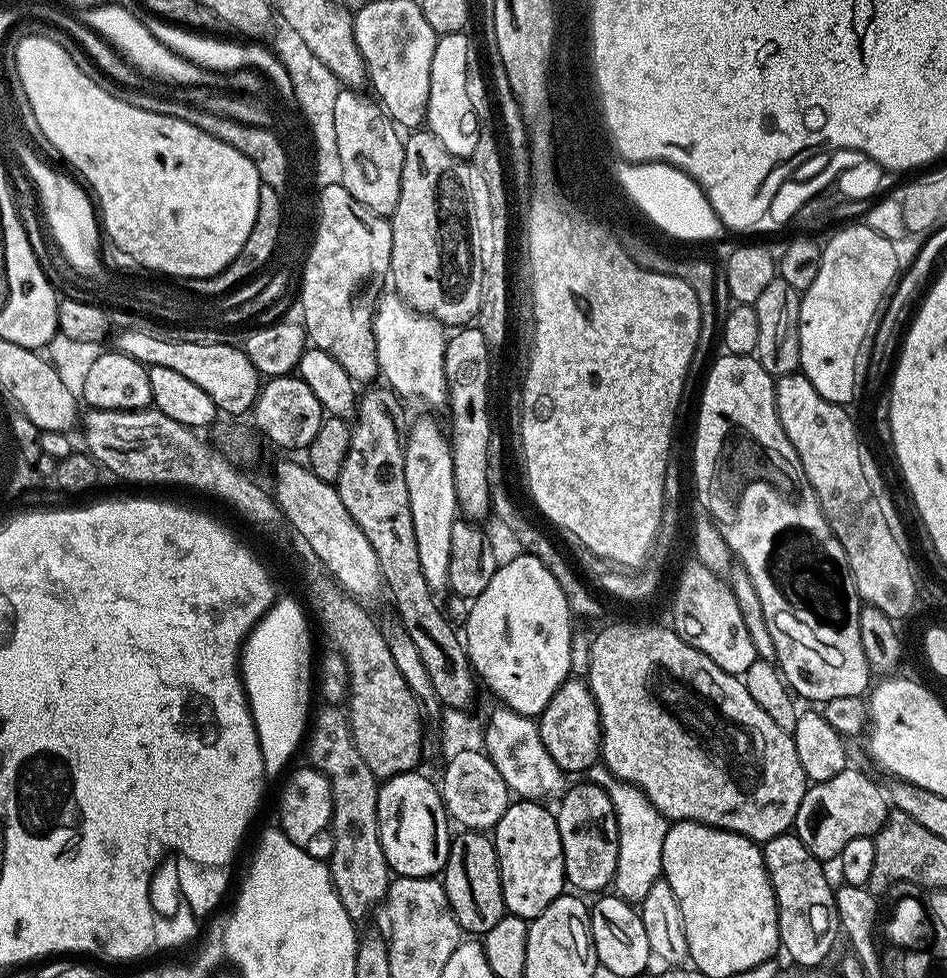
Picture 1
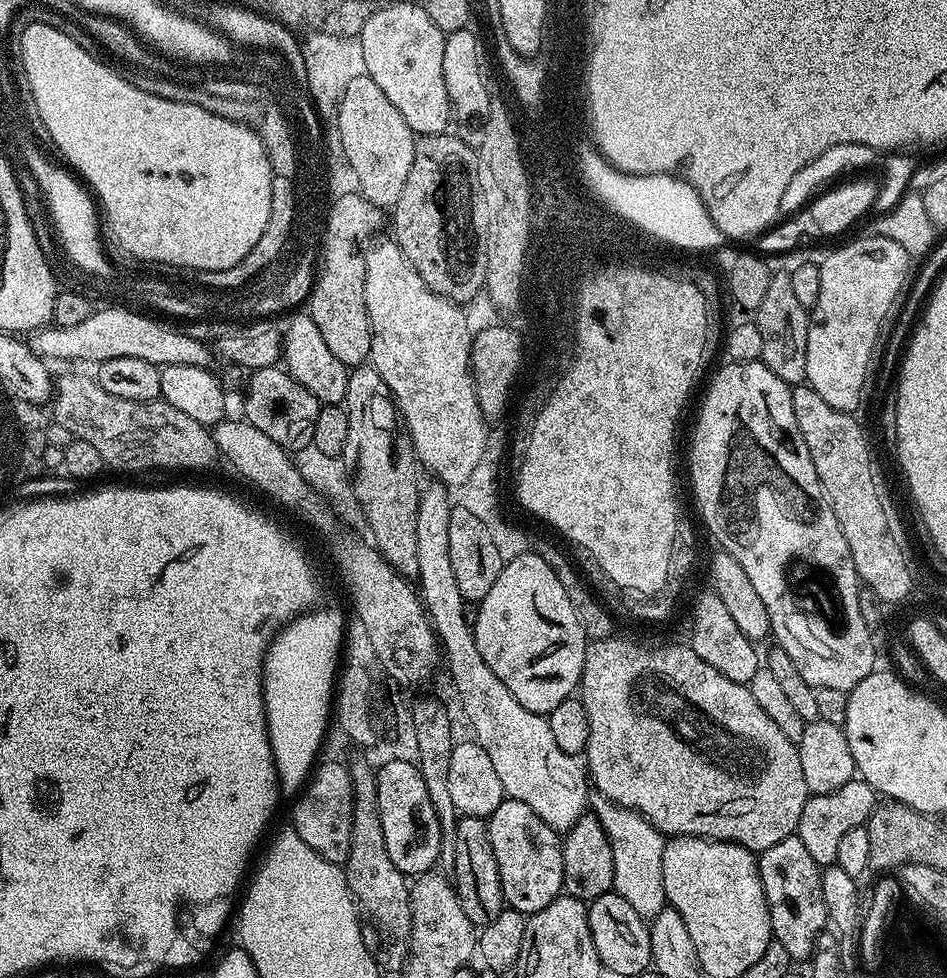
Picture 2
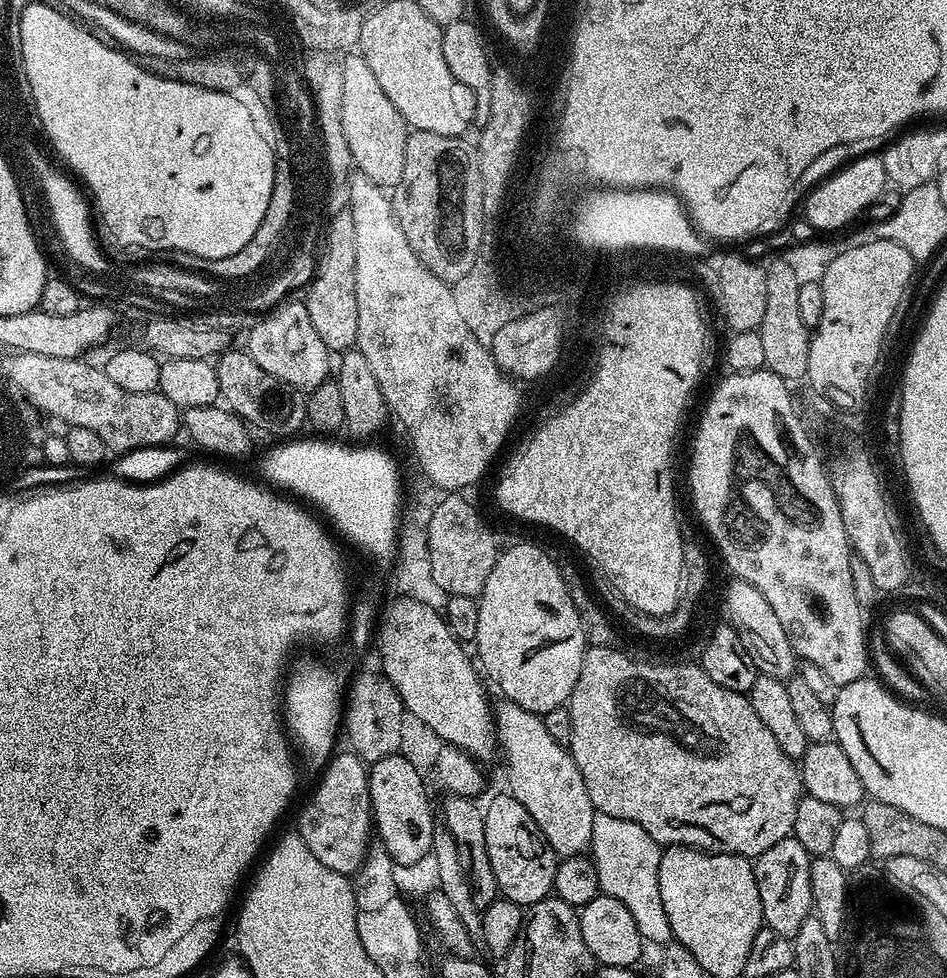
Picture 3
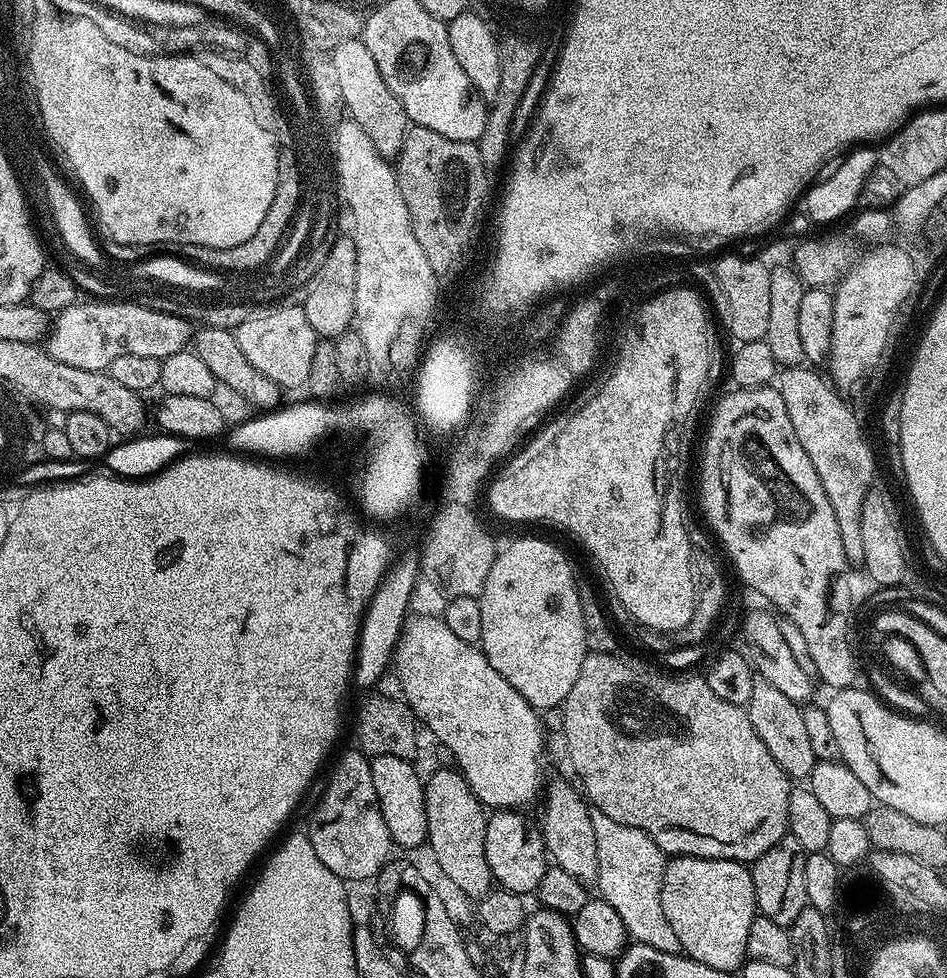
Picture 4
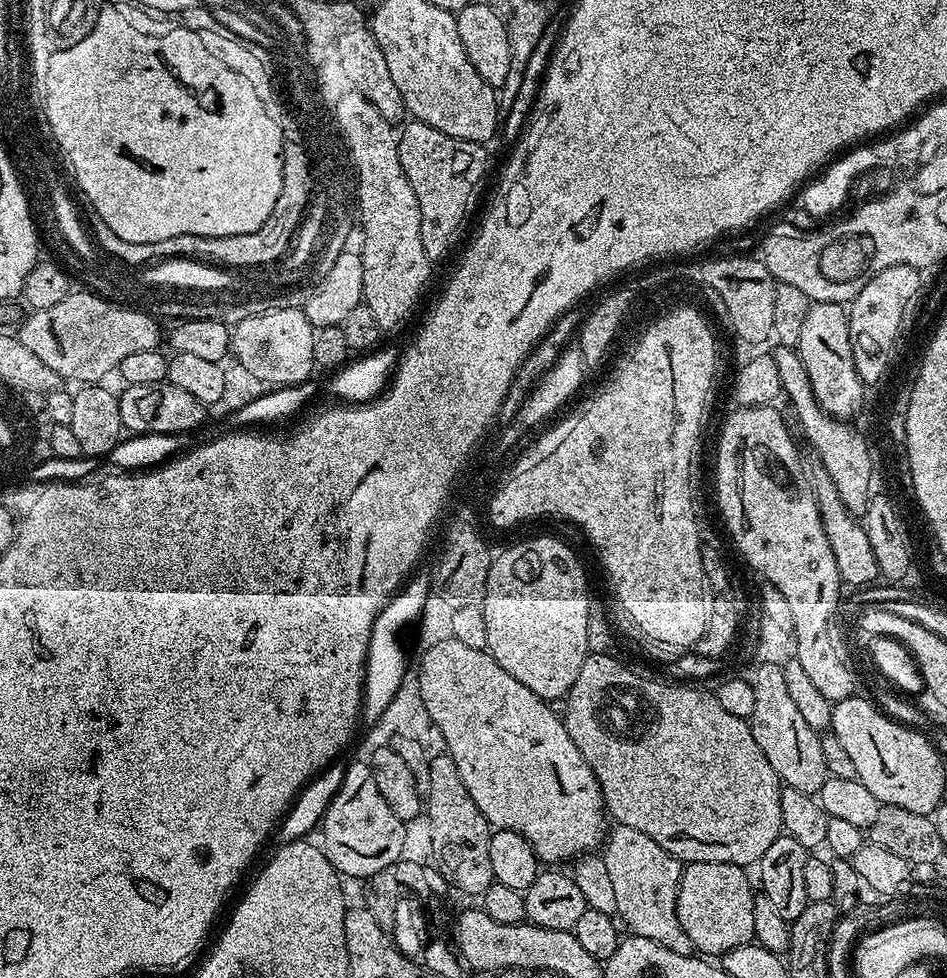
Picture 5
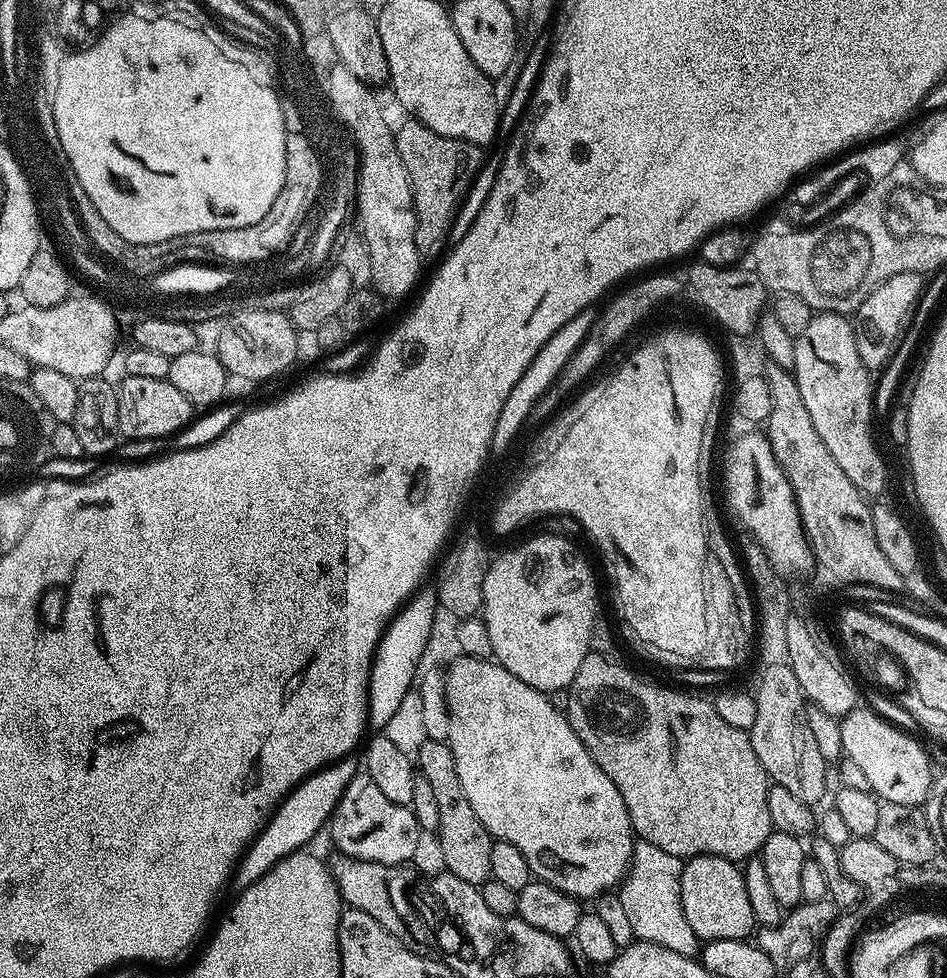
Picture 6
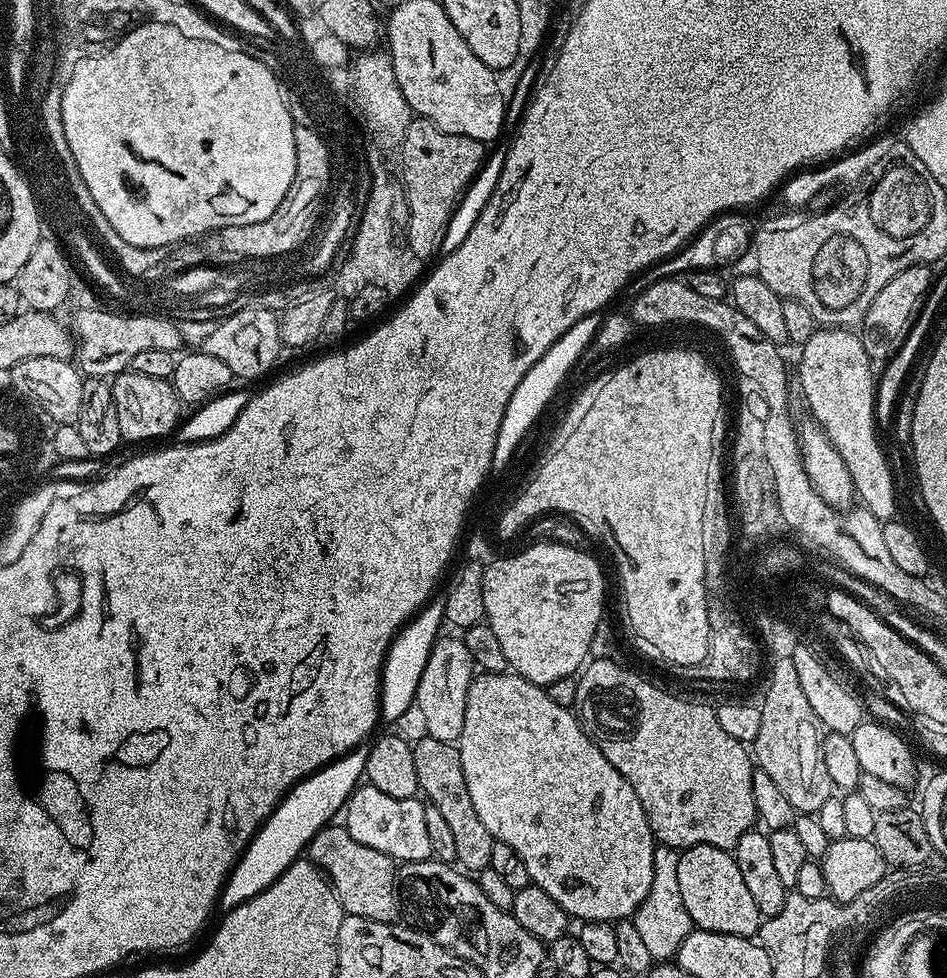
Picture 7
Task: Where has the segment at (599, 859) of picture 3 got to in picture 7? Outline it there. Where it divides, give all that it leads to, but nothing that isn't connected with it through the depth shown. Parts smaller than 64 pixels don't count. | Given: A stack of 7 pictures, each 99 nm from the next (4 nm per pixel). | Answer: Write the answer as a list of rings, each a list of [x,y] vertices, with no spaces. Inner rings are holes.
[[[657,846],[654,850],[654,882],[650,886],[650,894],[638,906],[636,915],[631,917],[632,924],[638,926],[638,935],[642,943],[649,948],[653,961],[668,962],[675,957],[676,951],[686,942],[686,938],[694,931],[690,914],[686,914],[686,906],[682,903],[682,890],[678,886],[678,858],[680,852],[667,846]]]

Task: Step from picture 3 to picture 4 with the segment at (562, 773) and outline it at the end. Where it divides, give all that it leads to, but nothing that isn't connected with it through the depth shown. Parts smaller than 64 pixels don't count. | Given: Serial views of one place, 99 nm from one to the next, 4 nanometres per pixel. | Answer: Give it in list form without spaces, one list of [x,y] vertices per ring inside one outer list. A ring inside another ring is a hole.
[[[556,780],[551,784],[552,781],[547,785],[548,801],[544,804],[544,847],[555,867],[566,870],[566,874],[574,874],[574,878],[585,886],[595,885],[598,878],[598,845],[594,843],[593,809],[575,783]]]

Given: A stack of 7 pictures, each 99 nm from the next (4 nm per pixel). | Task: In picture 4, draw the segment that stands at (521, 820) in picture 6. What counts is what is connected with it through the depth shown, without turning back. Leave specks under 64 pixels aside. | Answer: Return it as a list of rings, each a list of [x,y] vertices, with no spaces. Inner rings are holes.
[[[409,615],[404,621],[400,637],[396,643],[394,676],[400,683],[403,702],[411,709],[415,719],[423,727],[425,724],[436,735],[437,742],[456,759],[454,761],[455,767],[462,773],[464,781],[470,786],[470,790],[478,797],[485,809],[524,810],[527,804],[535,802],[536,795],[539,792],[541,795],[542,789],[546,784],[546,779],[544,780],[544,736],[546,737],[546,729],[542,723],[541,713],[537,709],[532,708],[530,702],[526,702],[526,698],[522,698],[522,694],[518,694],[518,690],[514,690],[514,686],[510,686],[510,682],[506,682],[506,678],[502,678],[502,674],[498,674],[498,670],[494,670],[494,666],[490,666],[490,662],[485,658],[483,651],[477,645],[461,642],[452,633],[450,626],[446,626],[444,619],[439,616]]]

